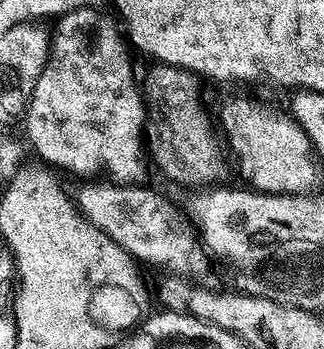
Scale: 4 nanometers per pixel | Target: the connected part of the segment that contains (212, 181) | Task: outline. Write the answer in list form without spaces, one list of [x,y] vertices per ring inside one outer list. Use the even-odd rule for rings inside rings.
[[[153,64],[145,78],[143,74],[143,142],[152,165],[154,162],[161,169],[163,177],[181,186],[213,188],[226,181],[224,178],[229,166],[225,163],[227,150],[219,137],[218,127],[214,119],[213,122],[209,119],[201,103],[201,85],[202,79],[192,70]]]

